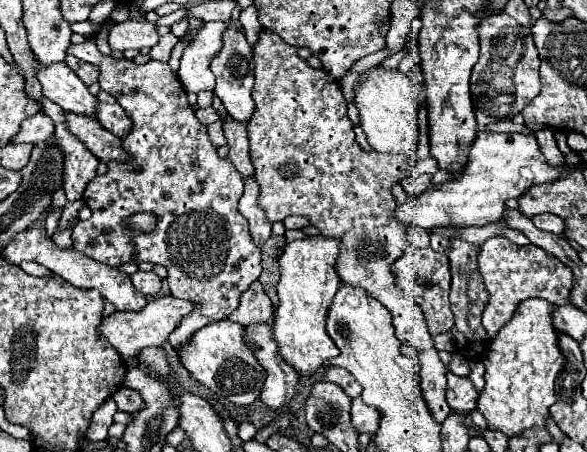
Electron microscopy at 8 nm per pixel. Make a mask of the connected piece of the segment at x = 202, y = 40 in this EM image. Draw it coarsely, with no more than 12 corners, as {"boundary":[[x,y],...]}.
{"boundary":[[209,21],[185,47],[177,75],[187,93],[213,91],[209,65],[225,21]]}

